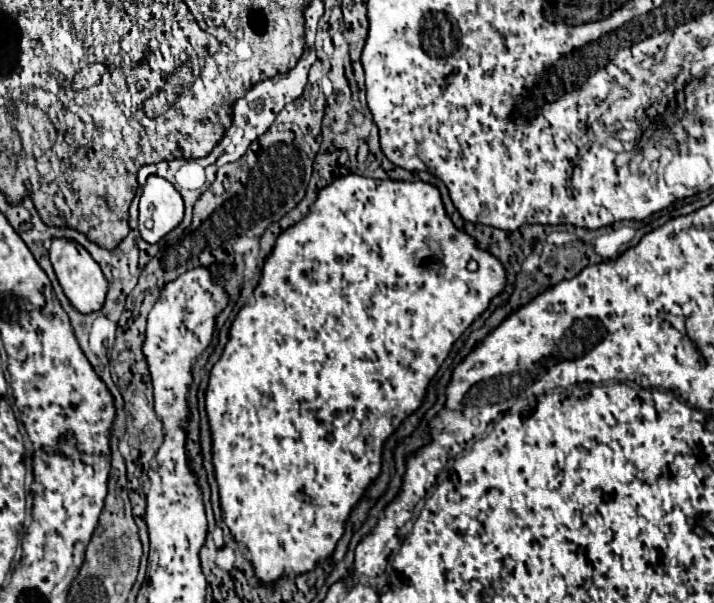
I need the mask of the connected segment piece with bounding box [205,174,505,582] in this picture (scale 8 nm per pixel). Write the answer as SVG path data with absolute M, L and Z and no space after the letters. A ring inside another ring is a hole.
M351 174L351 176L343 176L343 178L337 178L333 184L329 184L327 188L323 188L313 204L313 210L309 210L309 214L295 226L291 226L289 230L285 230L277 242L275 242L275 248L271 252L271 256L267 258L265 266L263 266L263 278L259 282L259 286L255 288L255 304L249 304L249 306L243 306L231 326L231 338L223 350L223 356L219 360L219 364L213 366L211 370L211 378L209 378L209 386L207 386L207 416L209 416L209 424L211 424L211 432L213 432L213 464L215 464L215 474L217 474L217 482L219 482L219 496L221 496L221 508L223 508L223 516L225 516L225 522L231 530L231 534L235 536L235 540L247 544L247 550L249 550L249 558L253 562L253 568L255 568L255 574L259 580L263 582L275 582L283 576L289 576L289 574L303 574L303 572L309 572L317 566L317 562L321 558L327 558L333 554L335 550L335 544L337 540L343 536L343 528L345 528L345 520L349 518L349 512L351 508L359 502L359 498L363 496L365 488L379 476L381 472L381 450L383 450L383 442L385 438L413 412L419 408L425 392L427 392L427 384L429 380L435 376L435 372L439 370L439 366L443 364L443 360L447 358L453 342L471 326L471 322L483 312L487 310L489 306L489 300L493 296L497 296L499 292L503 292L505 288L505 272L503 272L503 266L499 264L499 260L495 260L495 256L491 256L489 252L483 252L481 248L475 248L475 240L471 240L471 236L467 236L463 230L457 230L451 220L447 220L447 214L443 212L443 202L441 202L441 196L439 196L439 190L433 188L431 184L427 182L393 182L393 180L373 180L373 178L363 178L363 176L357 176L357 174ZM475 260L479 264L479 270L475 272L469 272L467 270L467 264Z

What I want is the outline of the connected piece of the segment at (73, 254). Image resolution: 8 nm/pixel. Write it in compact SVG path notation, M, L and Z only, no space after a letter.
M53 238L49 256L51 256L51 264L55 268L55 274L59 278L59 284L63 288L65 296L71 300L71 304L83 314L99 310L103 306L105 294L107 294L107 280L105 280L99 264L95 264L95 260L91 260L91 254L73 240Z

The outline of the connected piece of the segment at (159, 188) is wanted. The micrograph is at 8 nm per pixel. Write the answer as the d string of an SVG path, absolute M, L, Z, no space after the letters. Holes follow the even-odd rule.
M149 176L139 200L139 232L149 244L159 242L183 220L183 198L161 176ZM153 220L153 228L145 228L145 222Z

